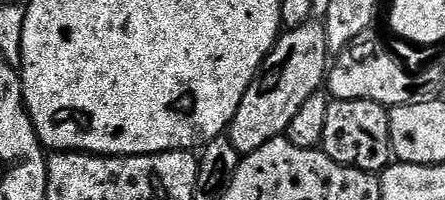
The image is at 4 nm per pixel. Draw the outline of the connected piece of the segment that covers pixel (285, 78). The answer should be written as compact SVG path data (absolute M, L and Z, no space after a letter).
M312 19L301 27L287 29L269 51L258 75L253 83L249 83L245 99L241 99L241 107L237 107L237 115L233 115L229 140L235 150L246 155L257 151L257 147L265 147L265 143L274 137L284 136L289 123L293 123L293 115L301 111L301 103L324 88L328 68L327 40L318 20Z

